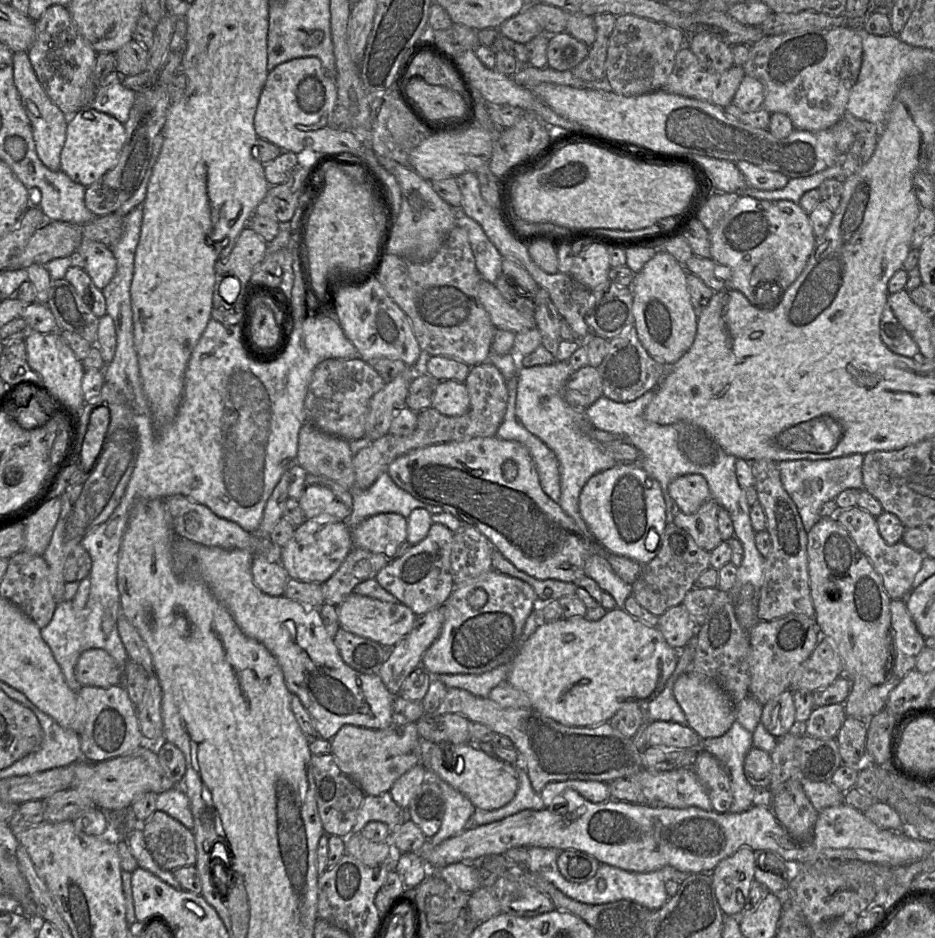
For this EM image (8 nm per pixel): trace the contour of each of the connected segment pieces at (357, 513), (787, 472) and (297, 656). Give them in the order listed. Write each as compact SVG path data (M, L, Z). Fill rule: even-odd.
M387 470L382 472L377 480L368 489L360 490L353 487L351 489L351 495L352 511L348 520L346 521L350 528L354 528L364 519L380 513L396 513L407 518L410 513L417 508L425 509L431 515L446 512L442 507L423 503L414 498L410 493L399 488L390 478Z
M851 454L832 459L777 462L782 485L795 503L807 534L821 518L819 510L825 502L834 500L840 492L846 489L863 489L863 460L863 454Z
M174 536L171 544L174 574L183 580L201 581L206 584L214 598L230 613L240 630L269 650L283 672L286 687L291 694L300 699L320 738L330 741L344 725L370 729L385 729L393 725L392 707L397 695L387 690L378 674L358 672L343 661L333 638L327 633L318 608L308 607L283 595L269 596L262 592L252 578L253 558L247 550L205 546L181 536Z

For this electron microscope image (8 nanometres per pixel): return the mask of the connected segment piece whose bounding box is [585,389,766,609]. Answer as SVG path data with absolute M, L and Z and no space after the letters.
M654 389L649 390L631 402L616 402L602 395L585 410L586 417L597 429L624 437L639 450L640 458L637 464L660 483L666 511L671 510L668 485L675 478L687 474L700 474L705 478L712 499L729 512L733 522L734 537L741 542L744 550L742 563L737 568L735 585L728 591L734 601L734 609L740 589L747 583L756 589L759 602L766 558L760 554L755 544L756 533L750 520L751 506L748 505L745 491L740 487L736 477L736 457L726 453L707 432L694 424L679 421L670 425L660 425L648 421L644 413L654 393Z

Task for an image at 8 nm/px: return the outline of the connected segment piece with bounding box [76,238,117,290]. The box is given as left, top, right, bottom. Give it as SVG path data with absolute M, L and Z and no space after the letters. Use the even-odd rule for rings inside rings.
M84 238L76 250L85 260L84 270L97 288L102 290L113 278L117 262L112 251L104 244Z

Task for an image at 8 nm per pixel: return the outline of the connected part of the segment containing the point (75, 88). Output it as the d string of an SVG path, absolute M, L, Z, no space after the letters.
M50 6L34 24L35 40L27 53L47 96L66 117L90 107L85 102L85 86L94 71L98 53L78 32L67 7Z

